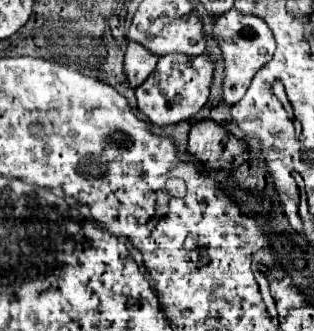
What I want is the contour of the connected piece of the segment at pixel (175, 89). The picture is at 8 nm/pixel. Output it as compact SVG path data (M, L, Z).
M208 54L160 56L156 70L146 78L144 84L136 88L138 108L156 126L168 126L178 124L182 120L190 120L208 102L212 78L214 78L214 64Z

